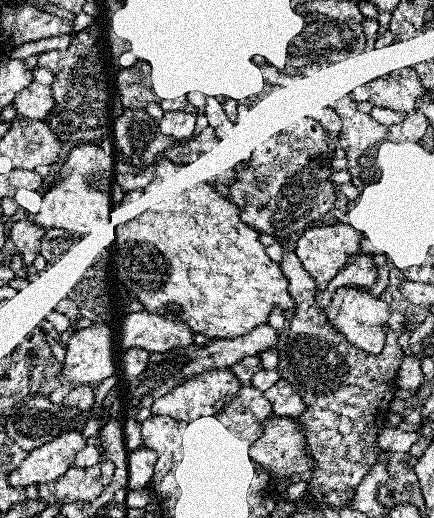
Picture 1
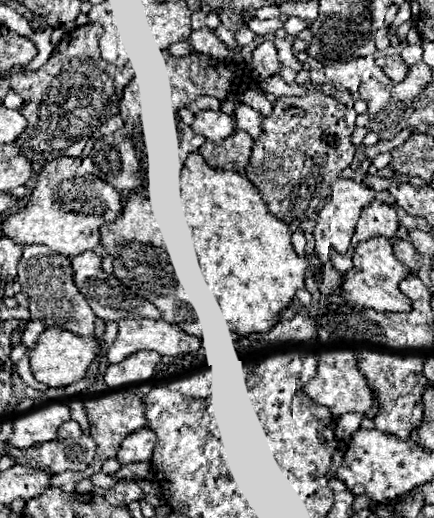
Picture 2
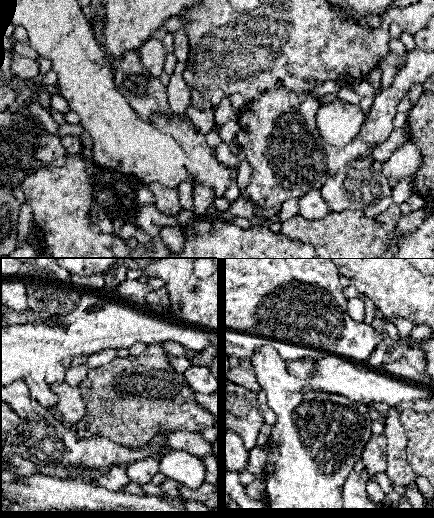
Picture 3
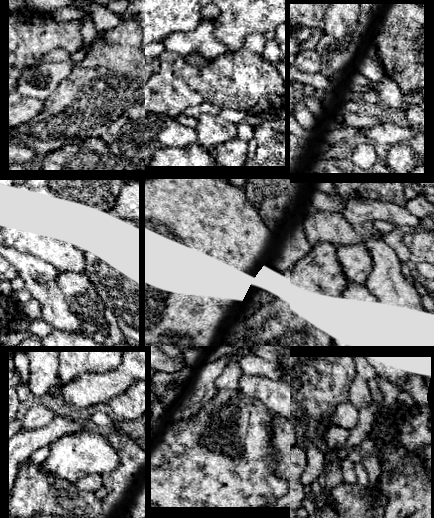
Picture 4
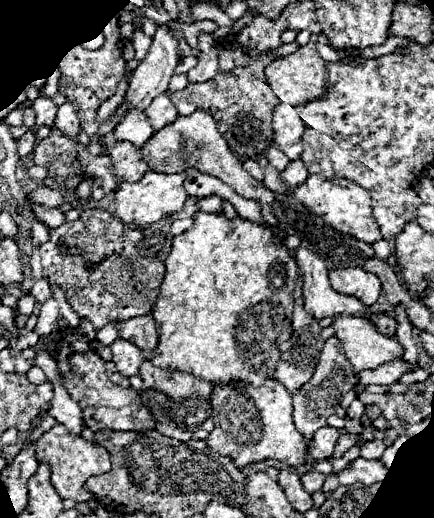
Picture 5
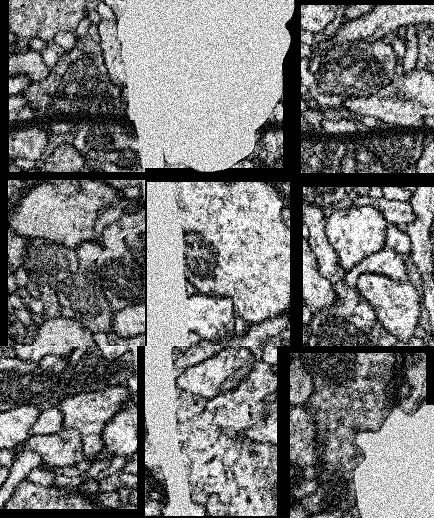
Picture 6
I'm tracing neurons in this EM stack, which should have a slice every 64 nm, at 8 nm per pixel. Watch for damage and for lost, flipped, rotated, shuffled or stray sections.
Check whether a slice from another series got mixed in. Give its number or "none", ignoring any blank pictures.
3

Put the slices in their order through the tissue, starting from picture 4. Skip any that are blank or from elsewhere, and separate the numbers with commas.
4, 5, 2, 1, 6

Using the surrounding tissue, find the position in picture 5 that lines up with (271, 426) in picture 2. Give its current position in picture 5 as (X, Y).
(355, 125)

